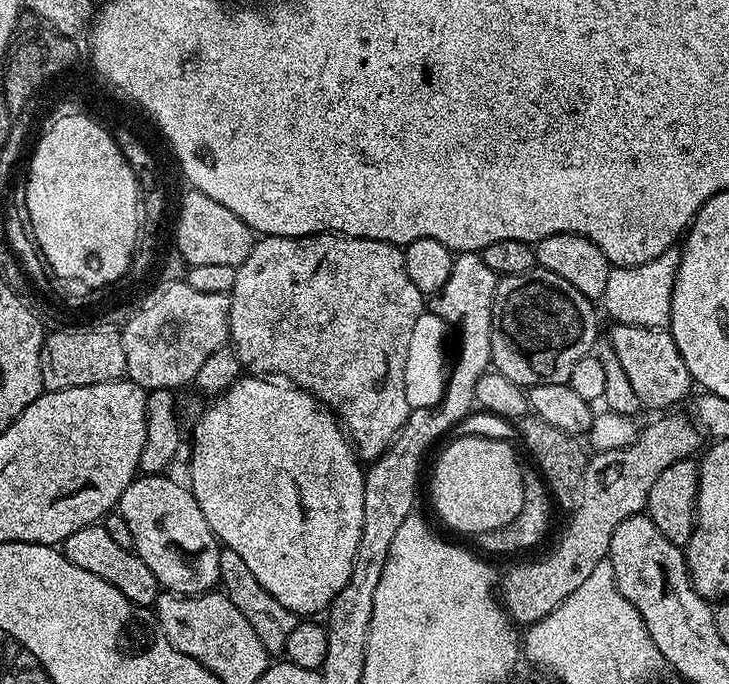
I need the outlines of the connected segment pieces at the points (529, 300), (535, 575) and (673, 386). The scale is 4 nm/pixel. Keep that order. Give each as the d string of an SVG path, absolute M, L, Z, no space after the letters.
M539 266L526 274L499 277L492 299L491 367L525 390L535 384L568 383L574 366L596 346L596 312L592 308L595 308L593 301L578 294L566 278L558 278L558 274L550 274L550 270Z
M672 414L661 415L664 417L653 424L645 423L628 445L595 453L584 467L582 486L578 486L576 502L570 508L572 517L556 549L545 560L520 564L502 576L498 584L498 599L508 617L517 625L527 626L546 618L550 610L570 598L570 594L574 594L574 590L578 590L578 586L582 586L584 579L594 571L594 566L607 560L614 530L626 518L639 516L647 509L650 486L654 486L658 474L662 474L666 466L695 457L701 451L701 429L687 415L668 415Z
M613 323L611 325L612 333L610 333L610 339L612 345L614 346L614 354L618 354L618 362L622 362L622 370L626 370L626 374L630 377L630 382L634 385L634 390L638 393L638 398L640 399L641 405L647 406L648 404L652 408L664 408L660 410L668 410L671 404L676 404L684 395L687 394L691 388L694 388L694 381L690 370L686 370L686 362L682 362L682 354L678 354L678 346L674 342L671 331L662 328L643 328L642 326L630 326L629 324L618 324Z

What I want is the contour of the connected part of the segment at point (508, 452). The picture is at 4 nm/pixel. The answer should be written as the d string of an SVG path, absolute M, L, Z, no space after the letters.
M468 436L453 439L432 468L432 504L456 532L479 534L506 526L522 510L522 463L506 440Z

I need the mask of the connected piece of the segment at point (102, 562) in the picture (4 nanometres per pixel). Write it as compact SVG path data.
M99 523L86 526L82 530L74 530L74 534L64 540L62 551L65 558L74 562L74 566L79 566L89 574L98 574L102 582L110 582L114 590L118 590L135 604L155 605L156 598L162 591L154 574L150 574L150 566L146 566L146 562L142 562L142 558L135 551L122 550L122 546L115 544L114 538L110 538L110 534L106 534L106 530Z

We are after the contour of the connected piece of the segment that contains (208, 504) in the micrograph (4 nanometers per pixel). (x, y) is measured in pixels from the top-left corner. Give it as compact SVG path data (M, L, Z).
M244 374L241 375L239 380L233 382L225 392L220 393L215 398L209 399L207 402L209 404L201 410L200 417L192 424L192 457L188 460L188 476L192 479L190 487L194 498L198 502L198 506L202 506L202 515L206 517L210 530L215 534L217 541L223 547L235 550L240 555L242 562L246 562L246 566L254 574L254 578L258 578L262 590L266 590L266 594L271 594L272 597L278 598L278 602L282 602L282 606L286 606L286 610L296 613L297 617L300 618L315 617L317 615L315 612L323 613L332 604L332 599L338 594L338 590L342 590L342 586L346 586L346 582L350 582L350 570L354 566L354 554L358 554L358 538L362 538L362 518L364 517L362 514L362 498L364 497L365 469L362 467L360 457L356 455L356 449L352 441L348 439L339 419L333 413L325 410L315 396L304 392L291 382L281 382L276 378L265 378L255 374Z

